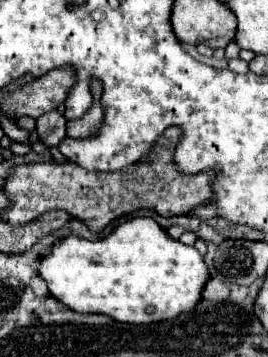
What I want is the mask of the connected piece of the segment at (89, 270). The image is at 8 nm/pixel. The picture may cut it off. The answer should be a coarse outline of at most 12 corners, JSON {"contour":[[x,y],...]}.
{"contour":[[153,218],[41,258],[49,294],[151,324],[195,308],[203,256]]}

